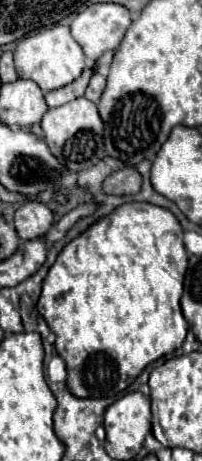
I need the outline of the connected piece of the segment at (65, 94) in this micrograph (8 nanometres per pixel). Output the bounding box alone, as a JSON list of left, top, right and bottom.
[45,67,93,107]

